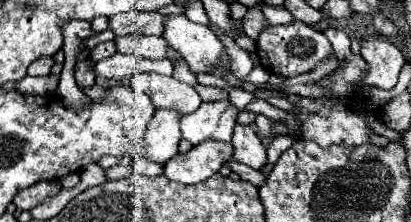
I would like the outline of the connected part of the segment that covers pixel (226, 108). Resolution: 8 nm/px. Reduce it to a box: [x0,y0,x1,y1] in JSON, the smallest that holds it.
[181,99,239,145]

